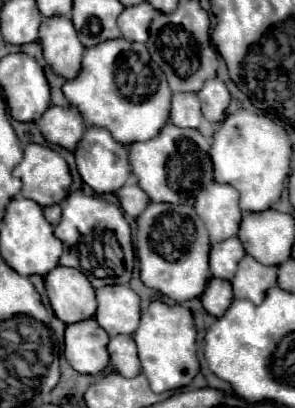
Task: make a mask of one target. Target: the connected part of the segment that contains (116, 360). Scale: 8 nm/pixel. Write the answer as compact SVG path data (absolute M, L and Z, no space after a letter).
M131 335L111 337L109 355L111 355L111 367L123 377L137 377L137 373L141 373L137 345Z

